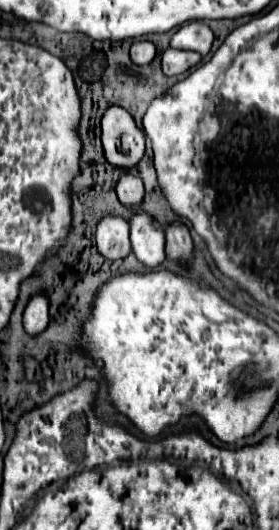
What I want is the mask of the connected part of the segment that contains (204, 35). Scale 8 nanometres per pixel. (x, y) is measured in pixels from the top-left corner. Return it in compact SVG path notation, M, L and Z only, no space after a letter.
M187 22L171 38L169 46L177 50L193 50L205 56L211 50L213 32L205 22Z

